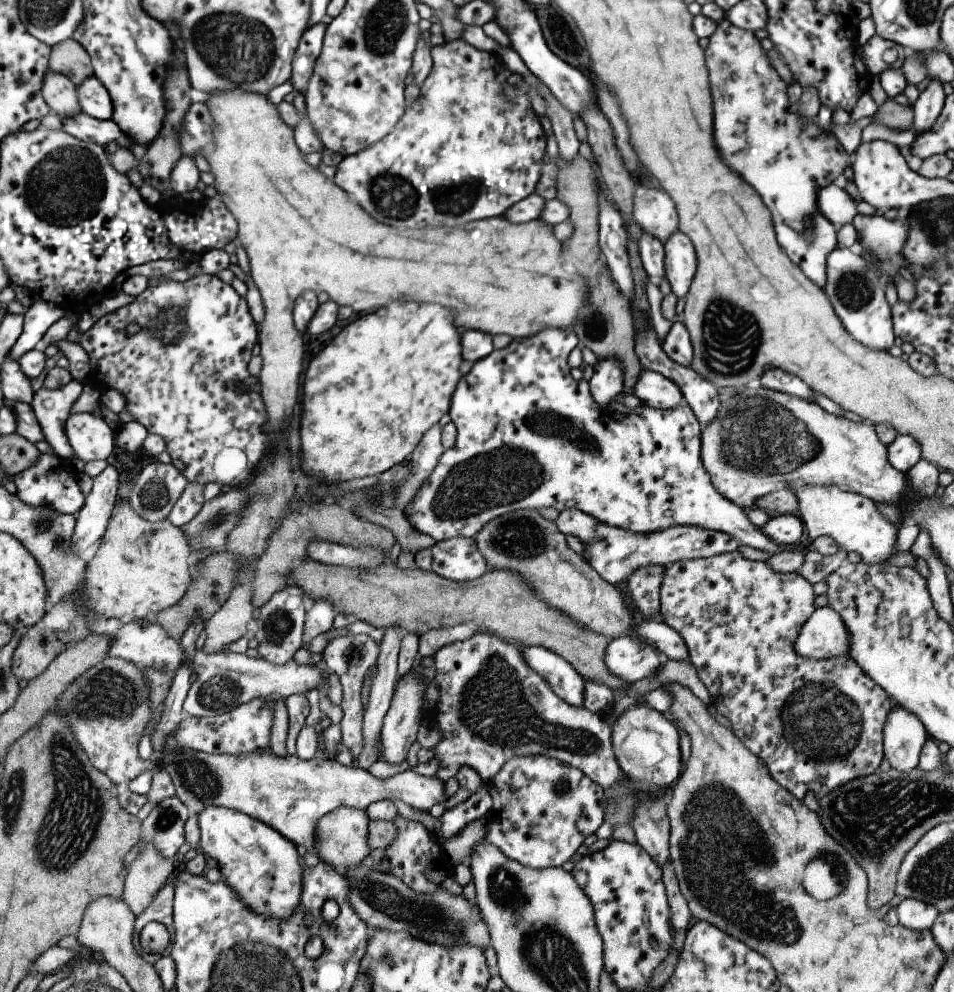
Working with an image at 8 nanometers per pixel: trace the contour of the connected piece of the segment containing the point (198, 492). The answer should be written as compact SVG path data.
M187 482L187 486L183 488L177 502L173 504L173 508L171 508L166 520L177 528L183 528L201 510L201 506L205 504L202 494L203 487L204 485L199 484L199 482Z

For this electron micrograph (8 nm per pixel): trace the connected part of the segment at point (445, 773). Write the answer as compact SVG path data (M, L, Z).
M482 631L467 640L446 644L432 654L432 668L435 668L433 679L439 690L439 699L434 708L437 716L433 716L433 721L441 734L441 740L432 750L439 764L434 775L445 783L457 774L459 766L467 766L475 770L488 785L510 758L537 754L577 768L602 789L619 784L624 774L615 760L610 729L604 718L589 712L585 707L569 706L555 696L543 678L527 666L521 656L522 648L518 643L510 643L497 638L495 634Z

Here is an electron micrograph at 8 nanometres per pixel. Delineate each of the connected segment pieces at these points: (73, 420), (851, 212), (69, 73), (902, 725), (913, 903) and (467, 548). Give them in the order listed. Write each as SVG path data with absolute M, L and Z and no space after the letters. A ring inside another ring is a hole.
M91 413L69 414L65 420L65 438L69 446L73 448L75 457L80 458L83 462L89 460L108 460L113 459L117 452L114 444L115 424L105 416L93 415Z
M836 185L825 186L817 193L817 210L836 228L849 224L855 218L857 203Z
M71 38L50 46L47 69L63 74L75 87L92 75L89 55L79 42Z
M893 706L887 712L882 730L883 754L891 769L907 772L917 767L927 737L925 727L915 714Z
M904 898L895 910L898 924L912 931L929 930L938 913L934 905L915 898Z
M455 537L443 542L435 542L430 548L430 553L432 554L430 571L453 582L467 582L490 571L487 570L487 564L481 558L472 538Z

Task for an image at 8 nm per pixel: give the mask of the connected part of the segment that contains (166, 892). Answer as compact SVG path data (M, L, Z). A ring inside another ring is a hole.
M173 876L165 886L159 890L159 892L155 895L155 898L151 900L149 906L142 910L140 915L134 917L134 933L131 938L131 942L133 942L133 950L135 950L135 954L139 954L147 964L154 964L156 960L163 957L161 953L146 953L140 947L139 935L140 930L147 924L147 922L155 921L159 922L159 924L163 924L165 928L167 928L167 932L171 934L171 930L173 930L173 926L171 926L171 915L172 915L172 900L173 900Z

